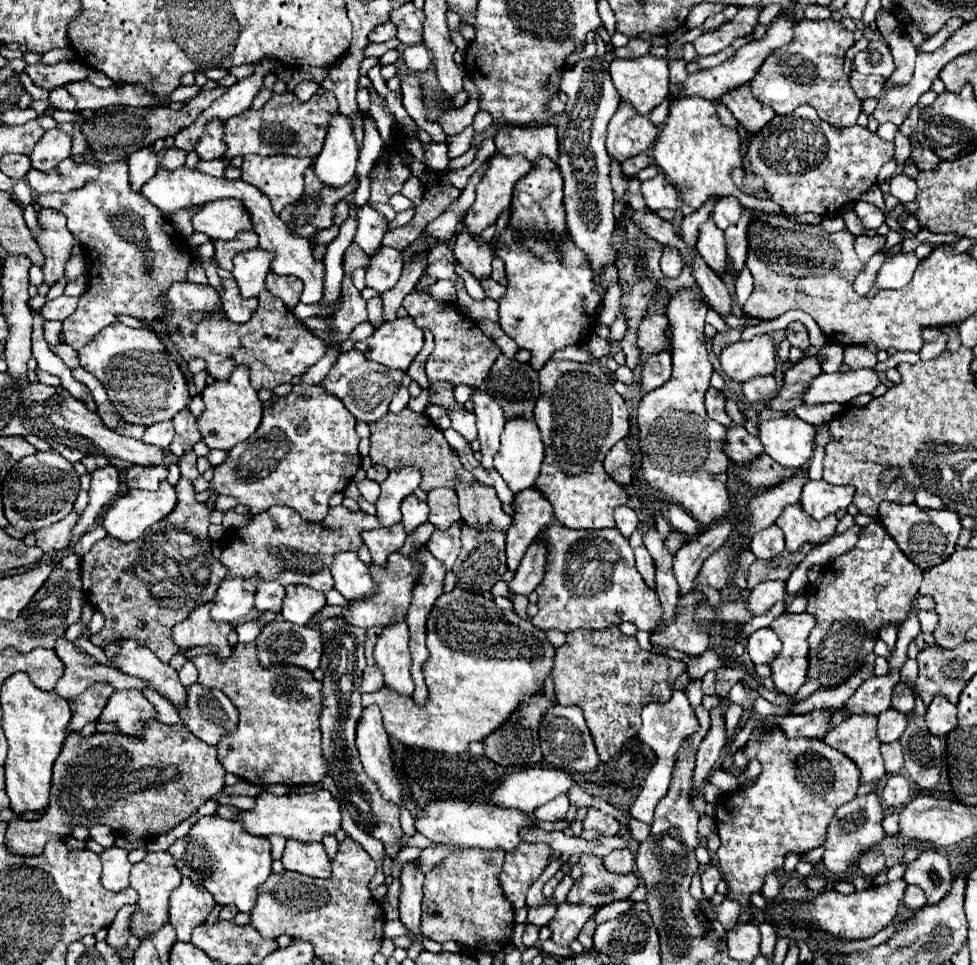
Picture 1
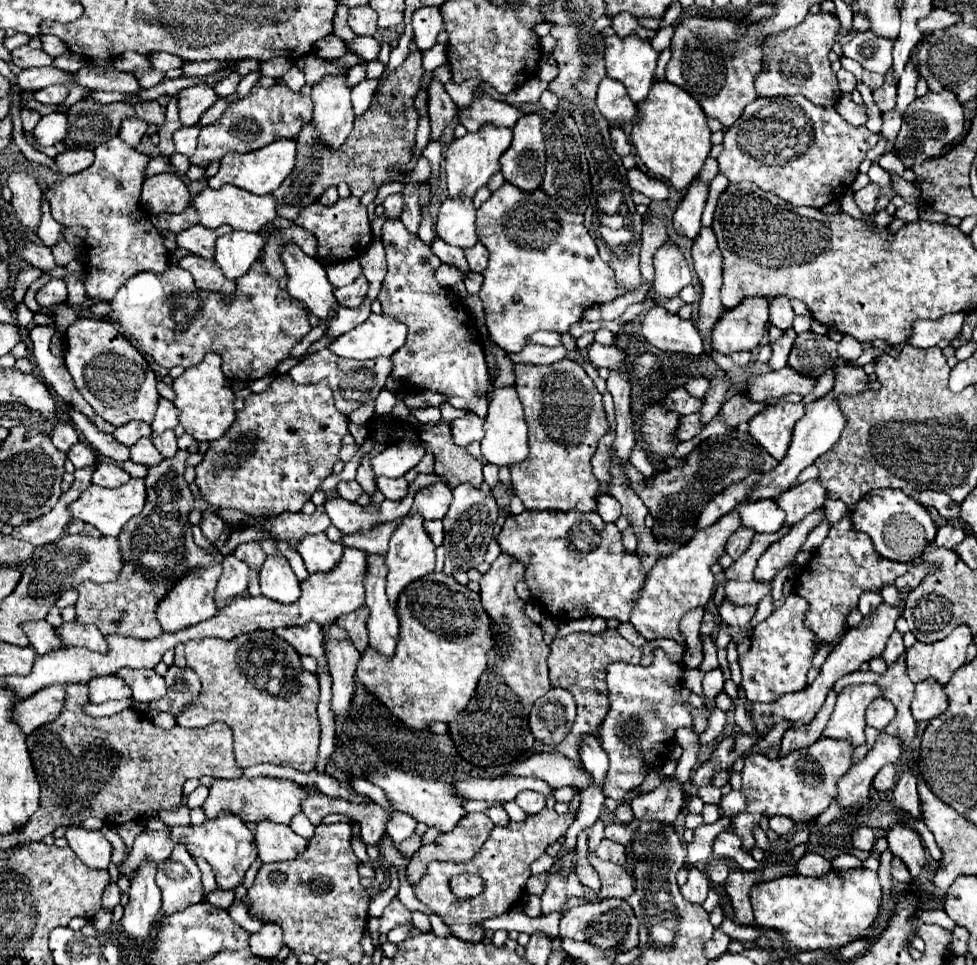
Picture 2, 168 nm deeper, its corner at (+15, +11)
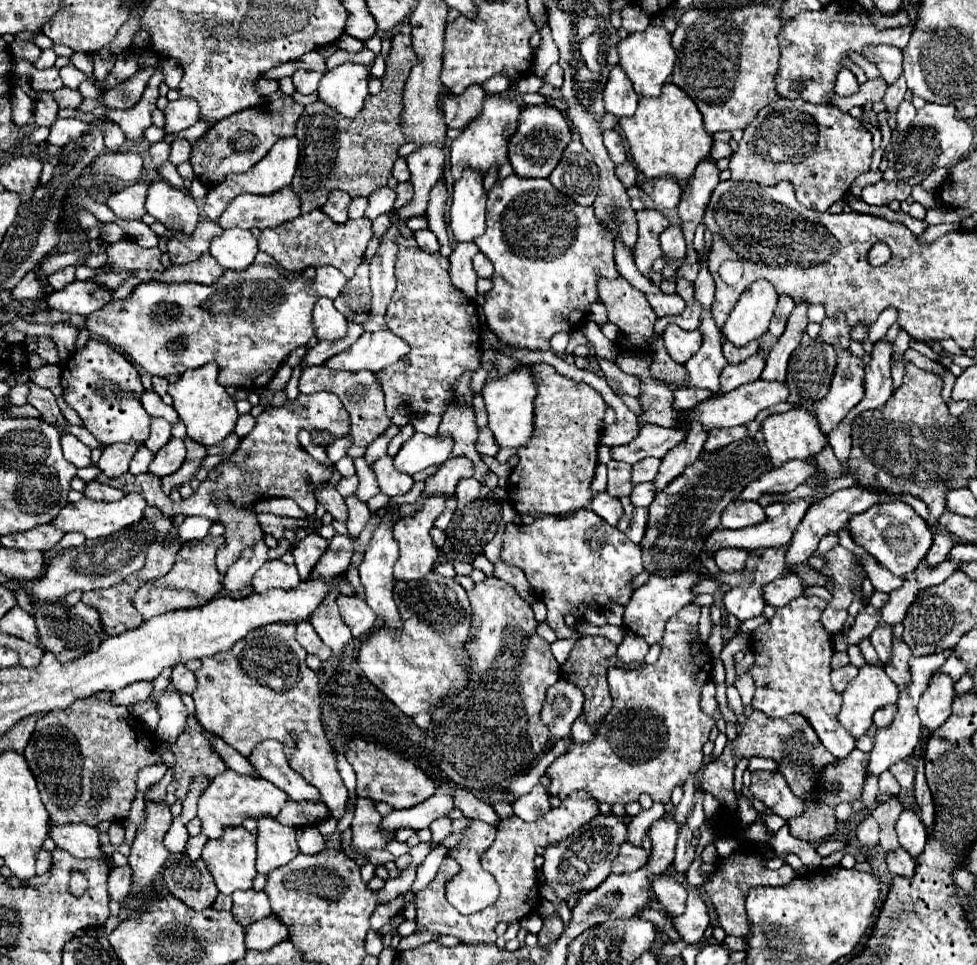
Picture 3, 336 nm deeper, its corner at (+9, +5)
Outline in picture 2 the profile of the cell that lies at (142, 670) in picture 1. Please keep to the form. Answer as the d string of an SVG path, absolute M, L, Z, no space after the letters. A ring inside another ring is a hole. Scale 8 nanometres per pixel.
M70 622L70 624L62 624L62 628L56 628L60 640L66 646L82 646L88 648L92 652L108 652L108 644L106 644L106 636L96 628L96 626L84 626L78 622Z

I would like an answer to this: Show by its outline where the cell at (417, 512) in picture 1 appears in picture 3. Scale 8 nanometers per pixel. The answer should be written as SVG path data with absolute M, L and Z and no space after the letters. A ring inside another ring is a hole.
M386 454L386 456L382 456L380 460L376 460L372 464L372 472L376 474L376 480L380 484L380 490L384 494L388 494L390 498L400 496L400 494L406 494L412 488L412 484L414 484L412 476L402 474L400 470L396 470L394 464L392 464L392 460L394 458Z

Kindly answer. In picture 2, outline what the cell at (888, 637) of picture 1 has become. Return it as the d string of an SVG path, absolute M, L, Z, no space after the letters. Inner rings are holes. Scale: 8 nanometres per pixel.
M866 592L860 596L858 610L862 616L872 616L872 610L876 610L882 604L882 596L878 592Z

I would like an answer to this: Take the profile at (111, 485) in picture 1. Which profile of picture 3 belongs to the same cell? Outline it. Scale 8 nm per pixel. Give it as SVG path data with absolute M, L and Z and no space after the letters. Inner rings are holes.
M62 434L60 436L60 444L62 444L64 458L68 462L72 462L76 468L90 466L90 448L84 446L78 438L74 438L70 434Z

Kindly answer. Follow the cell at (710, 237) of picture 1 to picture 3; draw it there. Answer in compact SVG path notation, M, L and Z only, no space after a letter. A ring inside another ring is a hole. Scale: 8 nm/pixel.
M710 158L702 160L696 166L694 178L690 178L690 182L686 182L684 194L678 204L678 214L684 222L686 220L692 220L696 224L702 222L702 214L706 210L706 204L710 202L710 194L712 194L714 186L720 182L718 176L720 176L720 170L716 168L714 160L710 160Z

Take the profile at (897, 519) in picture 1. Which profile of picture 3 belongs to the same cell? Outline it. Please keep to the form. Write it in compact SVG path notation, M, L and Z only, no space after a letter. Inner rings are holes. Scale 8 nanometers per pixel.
M900 500L880 502L860 514L854 514L848 522L848 530L858 546L862 546L876 558L882 568L890 570L896 576L912 572L932 546L932 532L926 520L922 520L906 502Z

